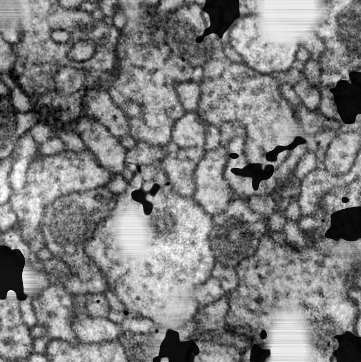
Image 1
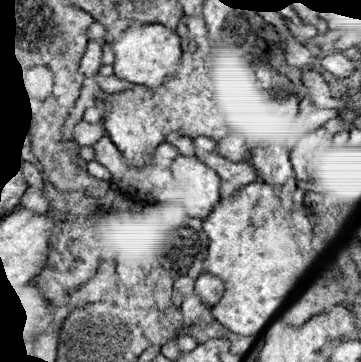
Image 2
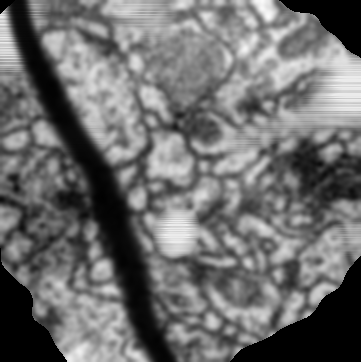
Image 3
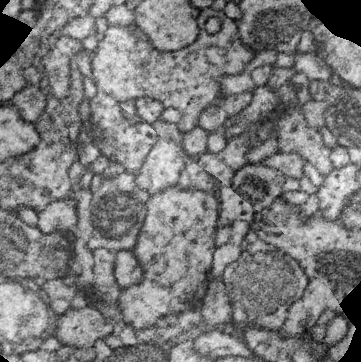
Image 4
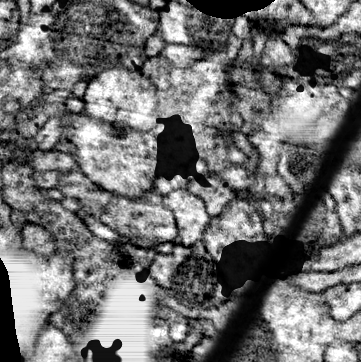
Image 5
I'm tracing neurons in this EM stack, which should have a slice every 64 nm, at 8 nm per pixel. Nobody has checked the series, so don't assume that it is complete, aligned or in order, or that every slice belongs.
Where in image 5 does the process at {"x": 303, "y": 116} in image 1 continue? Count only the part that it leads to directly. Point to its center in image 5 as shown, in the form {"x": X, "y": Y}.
{"x": 45, "y": 179}

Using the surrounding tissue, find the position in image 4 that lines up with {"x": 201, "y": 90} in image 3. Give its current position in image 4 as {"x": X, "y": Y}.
{"x": 273, "y": 253}

